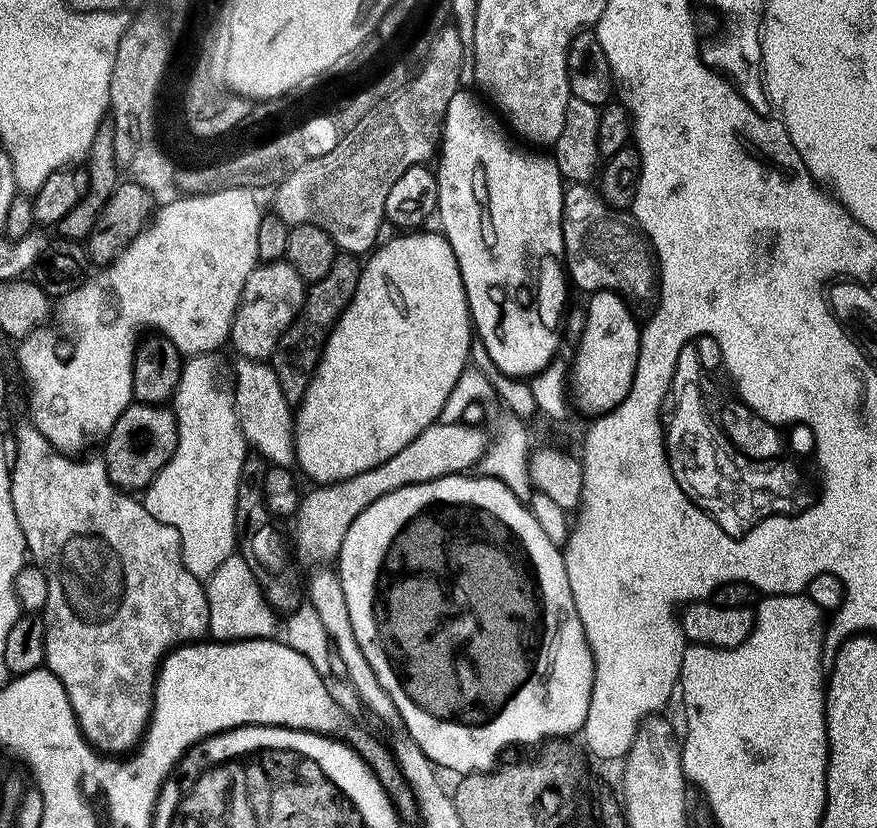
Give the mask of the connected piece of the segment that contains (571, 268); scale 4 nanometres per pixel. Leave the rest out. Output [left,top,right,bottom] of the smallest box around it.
[562,182,658,322]

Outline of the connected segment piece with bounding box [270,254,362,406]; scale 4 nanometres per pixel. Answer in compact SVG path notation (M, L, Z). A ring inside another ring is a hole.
M338 254L324 277L318 278L318 282L307 285L304 305L296 316L296 321L278 338L270 363L274 370L274 378L278 378L278 386L282 386L282 394L288 404L296 406L304 399L312 376L316 372L322 350L358 286L361 267L359 259L356 261L352 256Z

